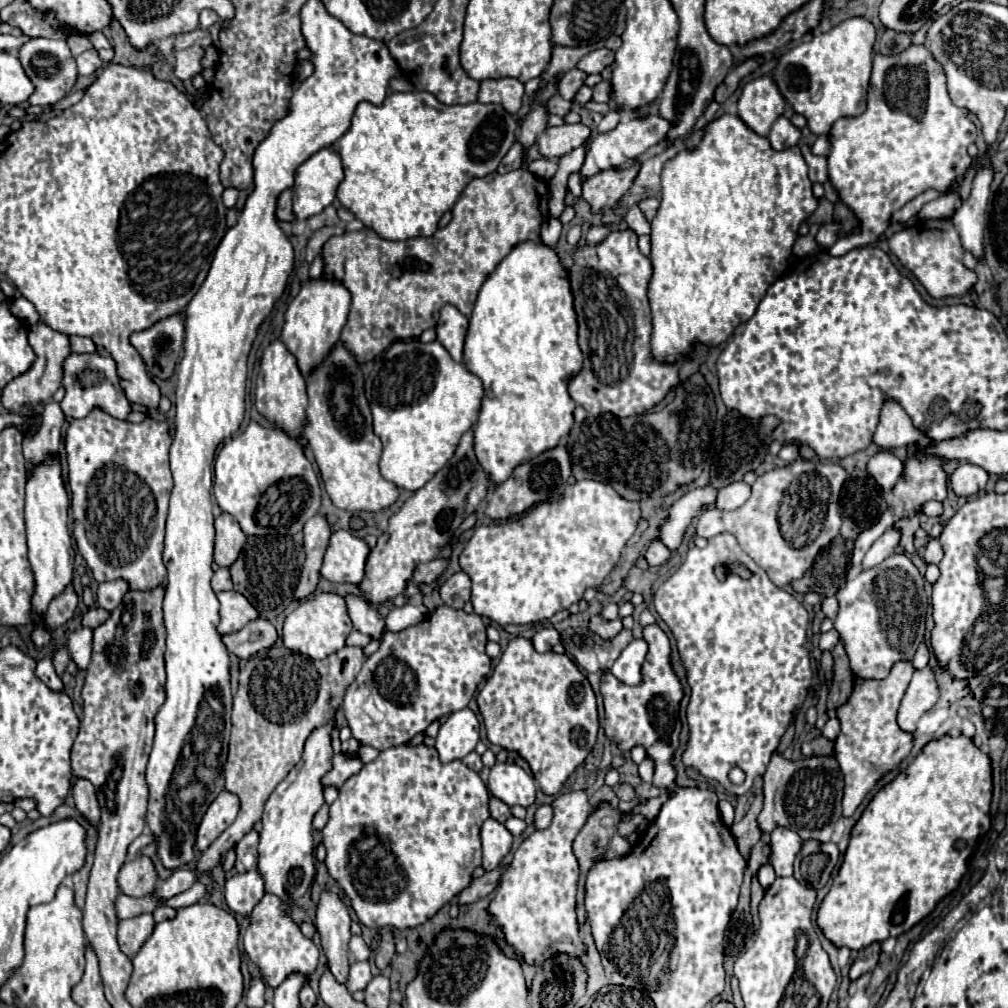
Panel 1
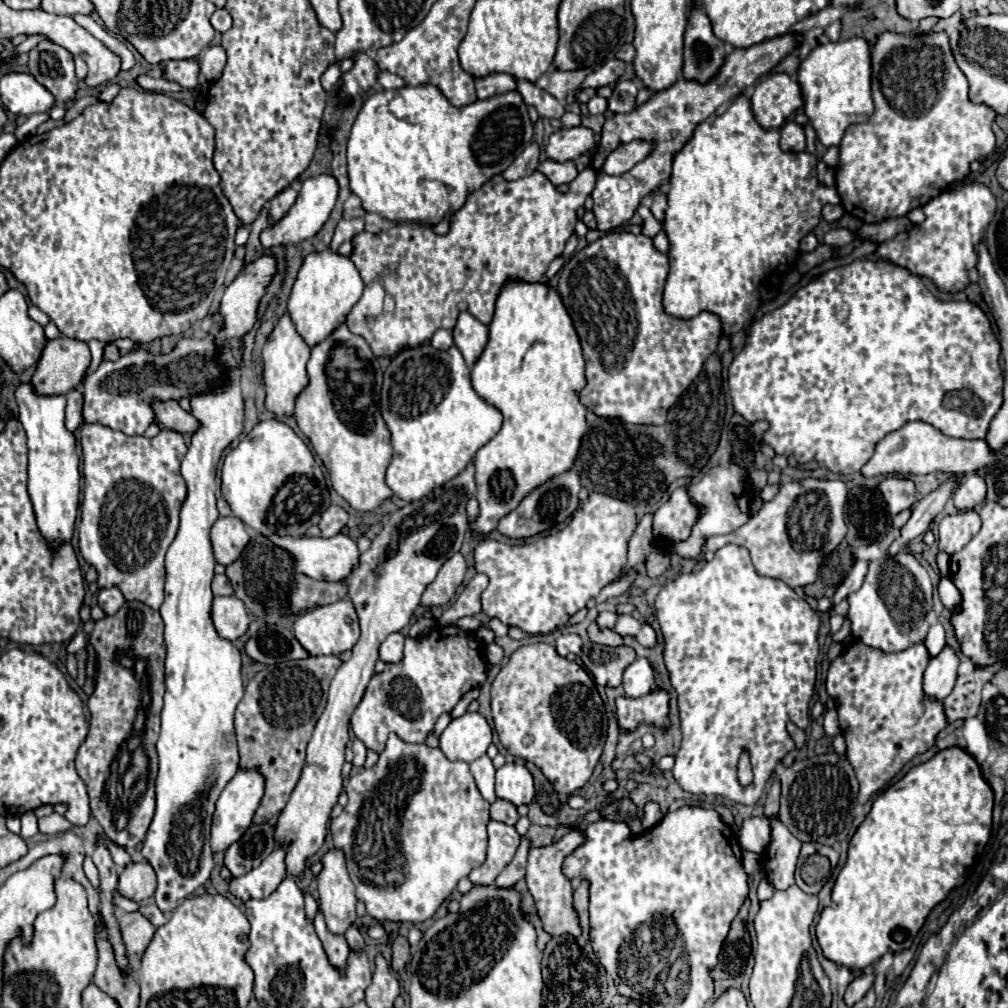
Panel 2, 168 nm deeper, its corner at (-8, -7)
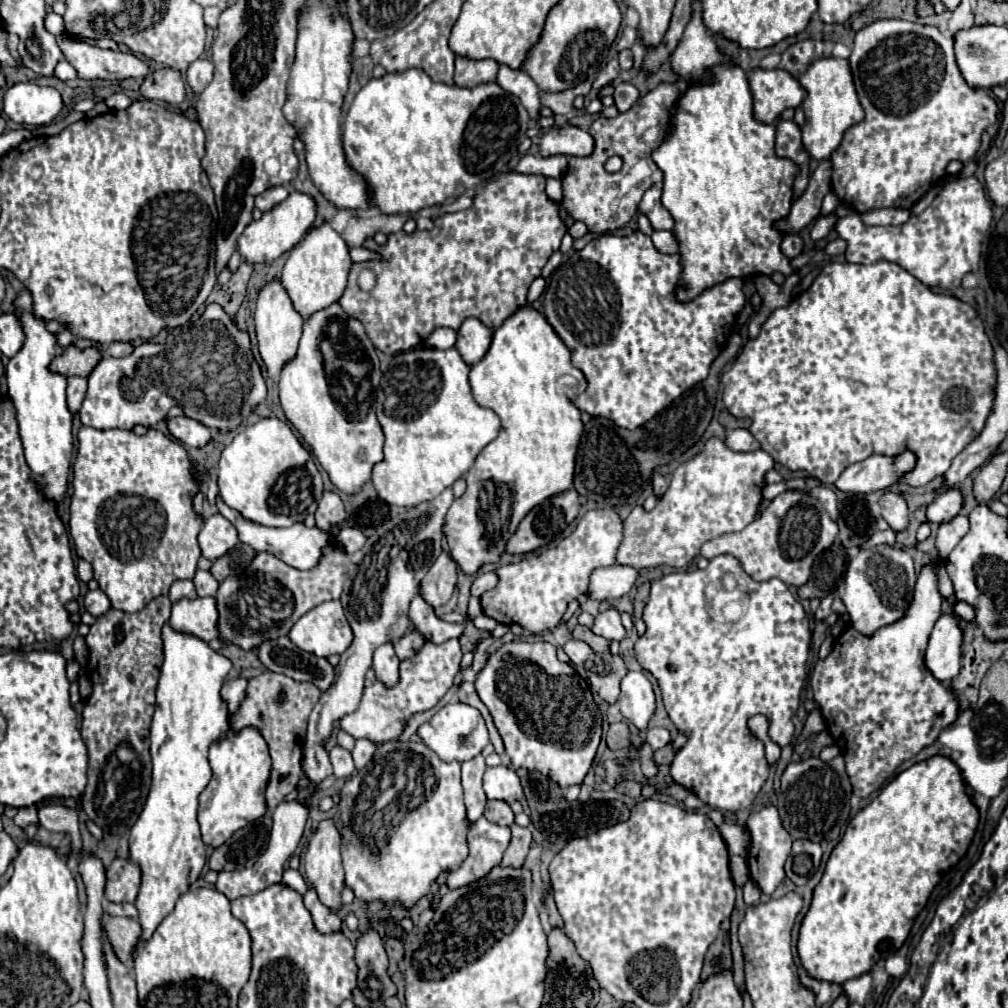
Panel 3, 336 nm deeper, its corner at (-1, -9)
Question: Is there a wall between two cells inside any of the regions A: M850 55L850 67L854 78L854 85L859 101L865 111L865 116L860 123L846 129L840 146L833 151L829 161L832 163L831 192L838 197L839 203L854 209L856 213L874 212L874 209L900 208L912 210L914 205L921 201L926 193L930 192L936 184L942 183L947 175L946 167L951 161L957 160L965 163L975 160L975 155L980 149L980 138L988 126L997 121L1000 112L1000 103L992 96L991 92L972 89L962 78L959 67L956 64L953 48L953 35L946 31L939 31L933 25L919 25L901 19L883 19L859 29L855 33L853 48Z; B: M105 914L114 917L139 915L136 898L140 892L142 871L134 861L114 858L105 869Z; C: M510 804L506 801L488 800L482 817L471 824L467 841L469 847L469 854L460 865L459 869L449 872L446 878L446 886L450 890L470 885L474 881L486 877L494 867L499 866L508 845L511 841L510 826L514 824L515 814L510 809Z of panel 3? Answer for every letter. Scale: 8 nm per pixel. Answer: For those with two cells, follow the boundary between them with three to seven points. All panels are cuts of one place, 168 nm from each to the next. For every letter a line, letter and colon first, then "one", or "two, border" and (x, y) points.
A: one
B: two, border (106, 902), (131, 902), (134, 904)
C: two, border (482, 816), (496, 824), (509, 826)

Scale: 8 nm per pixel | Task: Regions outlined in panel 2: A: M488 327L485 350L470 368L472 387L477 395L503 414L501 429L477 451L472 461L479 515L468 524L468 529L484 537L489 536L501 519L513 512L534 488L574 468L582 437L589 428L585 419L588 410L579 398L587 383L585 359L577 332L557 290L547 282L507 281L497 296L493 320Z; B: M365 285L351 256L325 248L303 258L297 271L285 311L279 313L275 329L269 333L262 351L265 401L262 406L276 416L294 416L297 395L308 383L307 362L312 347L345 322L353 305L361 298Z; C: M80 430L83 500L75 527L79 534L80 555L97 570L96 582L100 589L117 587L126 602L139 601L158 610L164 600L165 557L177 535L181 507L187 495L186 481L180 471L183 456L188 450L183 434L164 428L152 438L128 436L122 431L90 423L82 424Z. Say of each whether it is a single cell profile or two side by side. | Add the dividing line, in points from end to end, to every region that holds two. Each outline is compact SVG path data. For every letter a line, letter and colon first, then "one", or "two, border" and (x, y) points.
A: one
B: two, border (285, 311), (290, 316), (296, 332), (311, 347)
C: one

